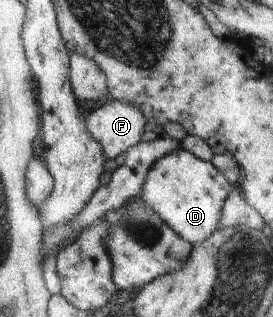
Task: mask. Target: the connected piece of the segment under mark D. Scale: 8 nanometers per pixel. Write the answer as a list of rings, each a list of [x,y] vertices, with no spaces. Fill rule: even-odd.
[[[185,148],[179,149],[165,158],[161,158],[149,172],[143,194],[138,196],[136,200],[145,202],[147,208],[153,208],[175,232],[179,232],[185,240],[189,240],[193,246],[204,243],[205,240],[212,238],[215,231],[222,227],[222,220],[224,219],[224,208],[231,196],[235,192],[235,184],[231,184],[225,174],[213,164],[209,159],[202,159],[193,152]]]

